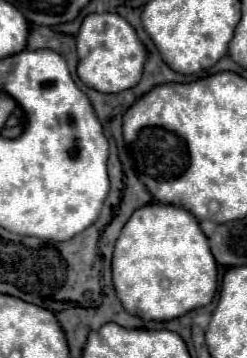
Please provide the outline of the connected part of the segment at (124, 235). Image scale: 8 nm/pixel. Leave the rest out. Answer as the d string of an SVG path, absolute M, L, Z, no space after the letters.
M149 203L131 215L115 243L113 283L131 315L145 321L171 321L213 301L217 263L205 233L187 209Z

